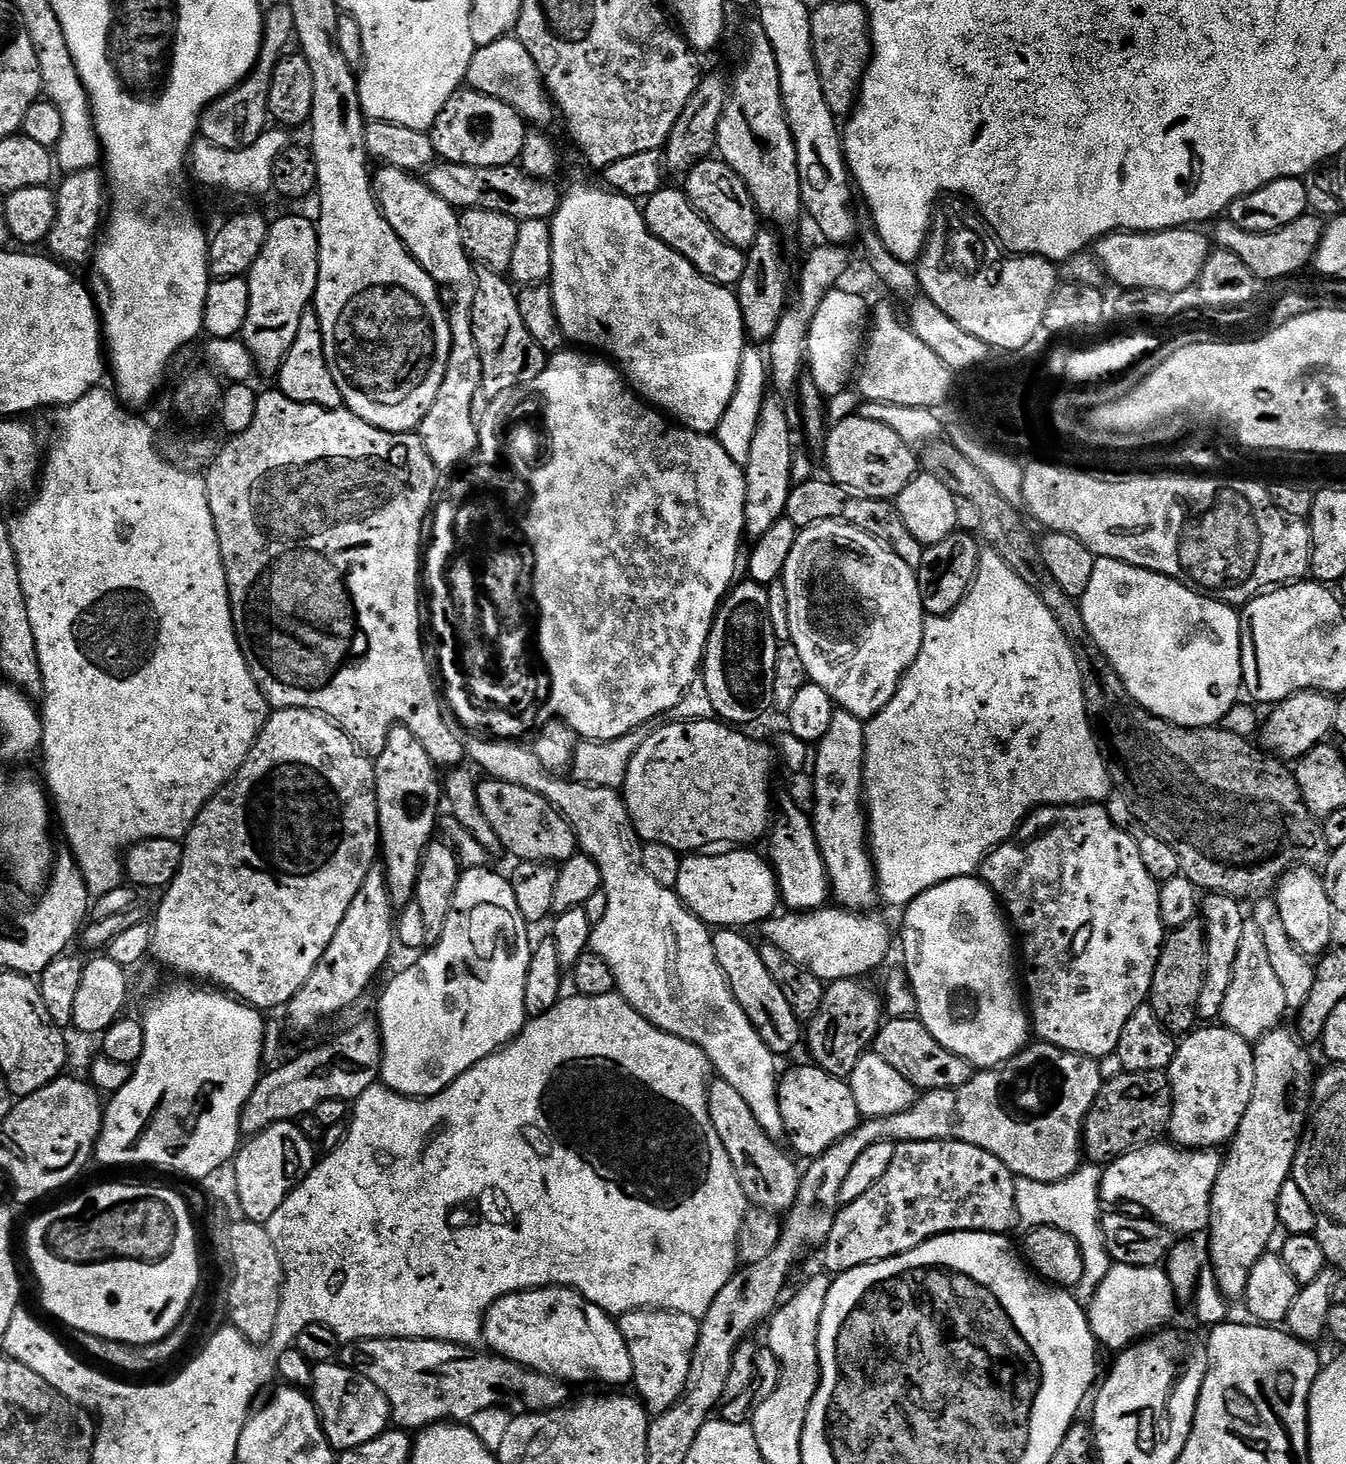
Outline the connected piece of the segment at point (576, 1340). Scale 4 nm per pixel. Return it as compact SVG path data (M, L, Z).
M531 1288L528 1292L515 1292L509 1296L504 1296L498 1302L494 1302L494 1306L490 1306L490 1310L484 1313L484 1334L482 1340L497 1356L505 1356L507 1360L512 1360L516 1364L522 1365L529 1372L541 1372L547 1376L552 1376L556 1380L563 1380L572 1386L575 1386L575 1384L631 1385L633 1383L630 1350L622 1338L619 1323L613 1317L609 1316L607 1312L603 1312L601 1308L594 1306L587 1298L579 1296L578 1293L573 1292L570 1288Z

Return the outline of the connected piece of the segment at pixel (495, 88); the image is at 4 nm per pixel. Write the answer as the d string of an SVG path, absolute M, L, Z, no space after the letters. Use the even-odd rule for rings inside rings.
M505 38L490 42L490 46L477 48L472 55L466 84L471 91L482 96L506 102L518 115L524 117L529 125L548 124L552 120L552 112L554 116L554 105L548 89L544 86L544 79L536 69L534 58L530 58L526 46L522 46L518 39Z

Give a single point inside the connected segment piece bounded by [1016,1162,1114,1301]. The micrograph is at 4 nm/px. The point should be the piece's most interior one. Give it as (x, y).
(1072, 1205)

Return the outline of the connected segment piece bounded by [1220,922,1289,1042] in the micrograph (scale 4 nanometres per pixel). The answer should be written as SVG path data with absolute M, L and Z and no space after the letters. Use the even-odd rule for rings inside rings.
M1255 922L1244 925L1242 942L1238 946L1238 958L1234 960L1234 974L1230 982L1230 990L1226 990L1226 1002L1222 1004L1220 1020L1223 1027L1234 1030L1234 1034L1242 1034L1250 1042L1260 1040L1276 1028L1281 1027L1284 1015L1289 1011L1286 1006L1286 993L1270 966L1270 954L1266 954L1266 942L1262 942L1262 934Z

